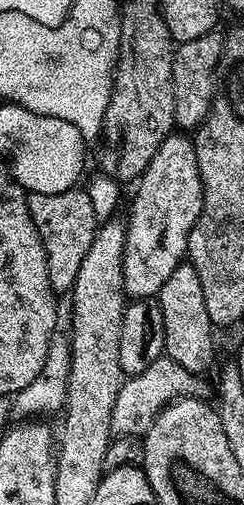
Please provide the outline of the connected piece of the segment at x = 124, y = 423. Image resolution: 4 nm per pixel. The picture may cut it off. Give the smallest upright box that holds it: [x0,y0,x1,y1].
[111,357,199,436]

